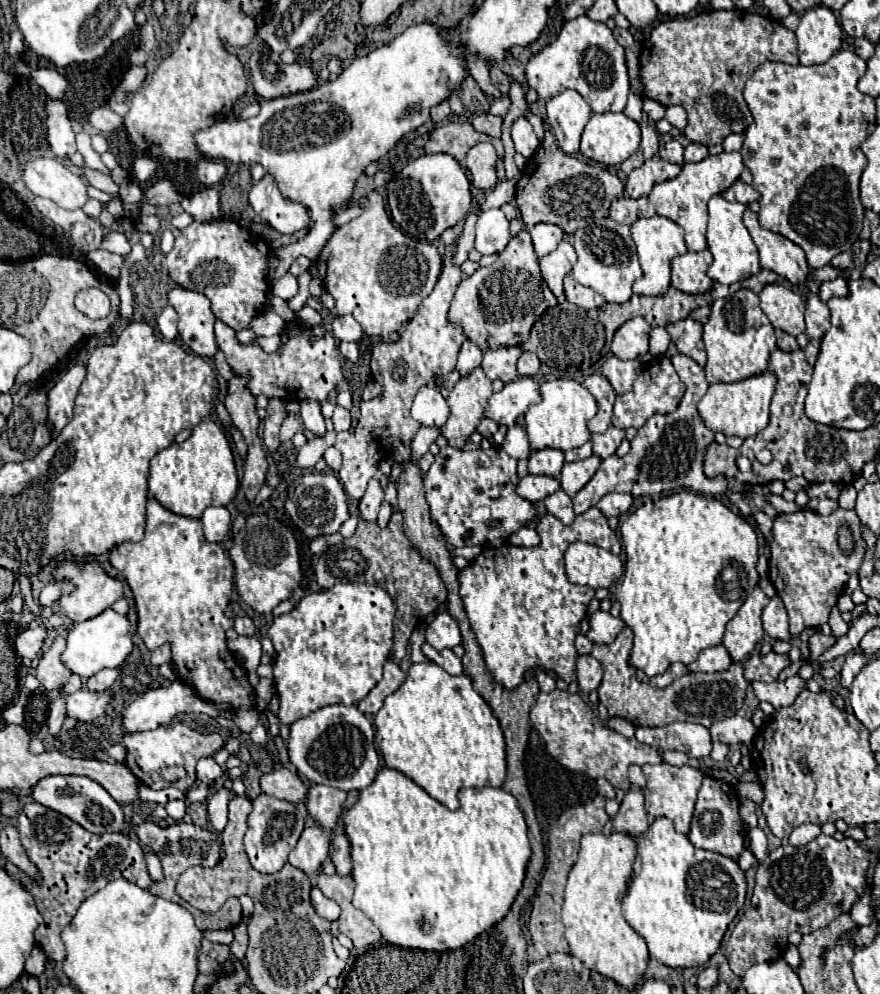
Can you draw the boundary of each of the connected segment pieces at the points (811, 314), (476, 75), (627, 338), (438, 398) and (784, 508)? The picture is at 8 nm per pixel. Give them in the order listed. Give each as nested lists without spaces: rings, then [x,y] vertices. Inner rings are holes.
[[[811,295],[807,299],[807,311],[805,311],[805,323],[807,323],[807,335],[809,339],[821,339],[825,331],[829,329],[829,309],[819,299],[819,295]]]
[[[473,57],[473,61],[469,61],[469,73],[471,77],[479,83],[479,87],[491,95],[491,97],[499,97],[501,93],[491,85],[491,79],[489,79],[489,65],[485,65],[485,61],[477,61],[477,57]]]
[[[633,317],[623,323],[611,343],[611,351],[619,359],[637,359],[649,351],[651,325],[643,317]]]
[[[425,385],[425,389],[417,391],[411,417],[421,425],[445,425],[449,417],[449,405],[435,385]]]
[[[769,495],[769,499],[771,499],[771,503],[773,503],[773,507],[777,509],[777,513],[797,513],[801,507],[793,501],[793,503],[789,503],[789,501],[783,501],[781,497],[777,497],[777,495]]]

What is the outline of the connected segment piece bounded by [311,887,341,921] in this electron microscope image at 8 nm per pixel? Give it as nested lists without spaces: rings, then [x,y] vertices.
[[[317,887],[311,889],[311,905],[315,907],[317,915],[327,921],[337,921],[337,917],[341,915],[341,907],[335,901],[327,899]]]

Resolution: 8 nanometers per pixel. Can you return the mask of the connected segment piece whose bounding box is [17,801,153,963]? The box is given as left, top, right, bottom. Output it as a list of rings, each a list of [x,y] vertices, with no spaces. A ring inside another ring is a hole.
[[[29,801],[19,813],[17,829],[29,859],[37,865],[43,877],[43,881],[31,889],[37,909],[45,919],[45,927],[37,927],[35,931],[35,943],[55,963],[65,961],[65,947],[59,941],[59,933],[73,919],[85,897],[91,897],[109,881],[119,877],[133,881],[143,889],[149,889],[153,883],[141,845],[123,833],[89,833],[69,817],[35,801]]]

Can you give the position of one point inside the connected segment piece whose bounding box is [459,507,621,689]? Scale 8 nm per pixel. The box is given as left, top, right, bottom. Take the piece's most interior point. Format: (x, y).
(498, 590)

